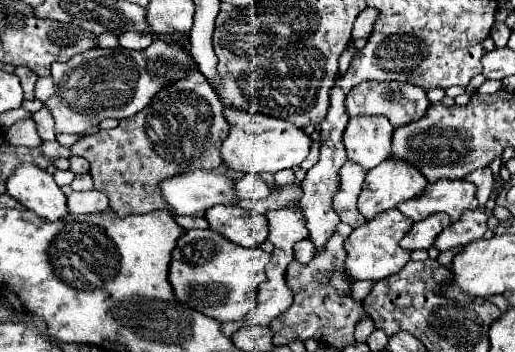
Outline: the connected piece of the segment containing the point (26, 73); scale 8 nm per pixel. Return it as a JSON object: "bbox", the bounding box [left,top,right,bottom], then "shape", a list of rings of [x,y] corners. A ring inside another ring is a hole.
{"bbox":[16,66,38,100],"shape":[[[20,66],[20,68],[16,68],[16,76],[18,76],[18,78],[20,78],[20,82],[22,82],[22,88],[24,88],[24,99],[34,100],[34,90],[38,76],[36,76],[34,72],[30,72],[28,68],[22,68],[22,66]]]}

